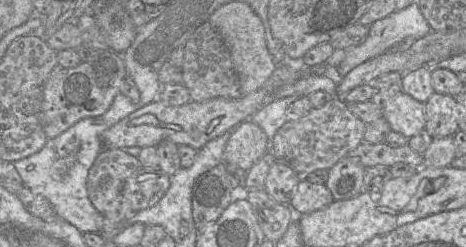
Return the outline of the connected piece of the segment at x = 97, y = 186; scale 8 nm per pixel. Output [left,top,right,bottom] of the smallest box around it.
[86,149,141,222]

